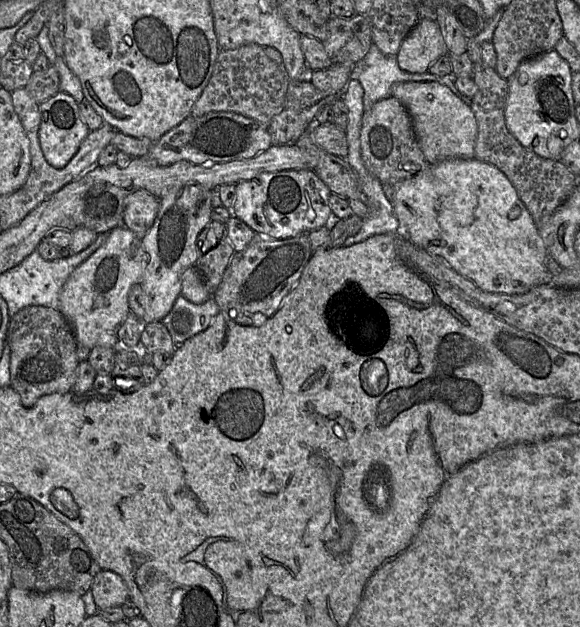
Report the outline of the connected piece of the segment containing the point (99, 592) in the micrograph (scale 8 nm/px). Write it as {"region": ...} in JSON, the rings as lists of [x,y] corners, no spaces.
{"region":[[[100,570],[94,578],[91,592],[99,609],[120,607],[130,599],[125,582],[117,573],[111,570]]]}

